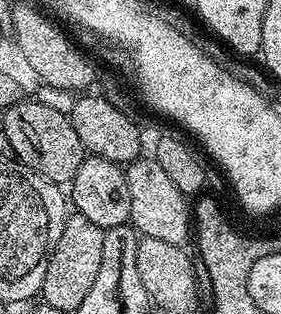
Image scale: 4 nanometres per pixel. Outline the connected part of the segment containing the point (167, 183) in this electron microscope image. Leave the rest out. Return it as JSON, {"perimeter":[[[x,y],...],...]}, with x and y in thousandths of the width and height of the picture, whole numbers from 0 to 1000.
{"perimeter":[[[488,503],[441,532],[452,561],[452,599],[466,621],[466,688],[459,707],[491,748],[537,764],[580,764],[591,777],[669,787],[680,771],[680,643],[623,583],[566,535],[555,503]]]}

